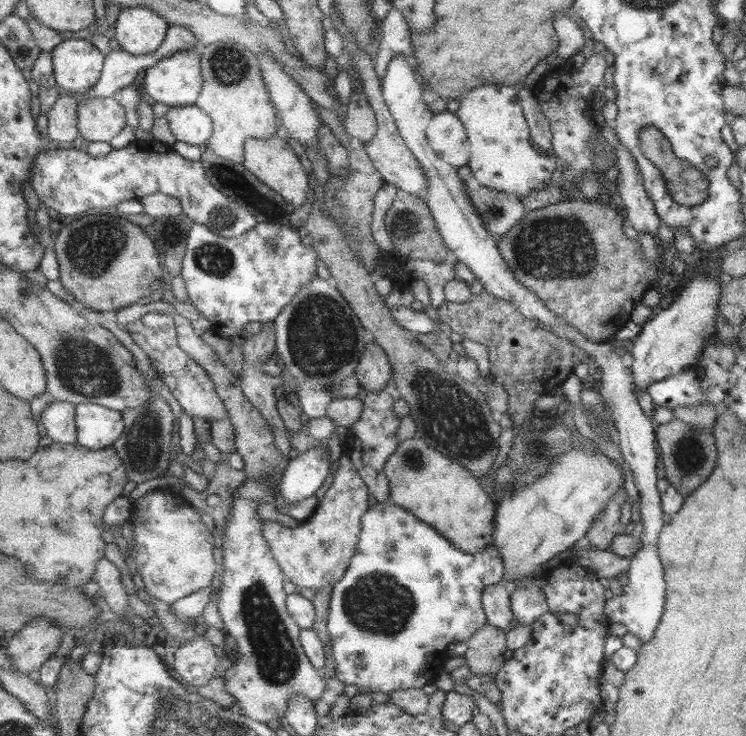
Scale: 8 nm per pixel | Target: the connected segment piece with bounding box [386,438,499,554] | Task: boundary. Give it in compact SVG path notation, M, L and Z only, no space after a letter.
M410 438L401 442L386 470L392 481L391 498L398 505L414 511L423 522L437 528L462 551L478 554L494 542L499 503L482 488L470 468L454 462L426 439Z

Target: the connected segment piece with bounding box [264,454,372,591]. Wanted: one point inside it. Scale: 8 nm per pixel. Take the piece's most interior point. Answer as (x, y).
(318, 553)

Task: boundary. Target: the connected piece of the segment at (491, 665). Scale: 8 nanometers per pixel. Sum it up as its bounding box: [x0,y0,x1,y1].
[466,622,508,674]

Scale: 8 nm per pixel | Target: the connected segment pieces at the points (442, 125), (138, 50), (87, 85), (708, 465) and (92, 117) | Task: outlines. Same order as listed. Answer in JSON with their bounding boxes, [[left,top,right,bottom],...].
[[428,110,473,168],[114,6,170,55],[52,34,107,93],[655,419,719,498],[79,98,129,142]]

